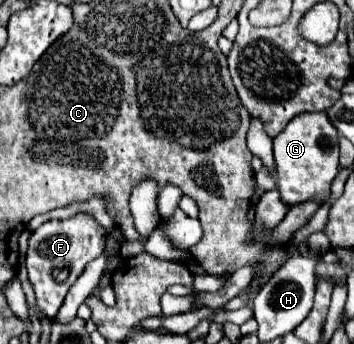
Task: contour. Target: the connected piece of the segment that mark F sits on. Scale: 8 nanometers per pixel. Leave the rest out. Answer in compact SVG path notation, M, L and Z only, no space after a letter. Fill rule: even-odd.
M76 215L76 219L66 219L52 223L44 223L42 229L36 229L30 237L30 249L26 255L26 269L28 269L28 279L34 285L34 295L36 295L36 305L40 311L48 317L54 319L70 285L82 275L82 269L96 257L104 253L106 245L106 231L98 225L98 221L90 215Z

